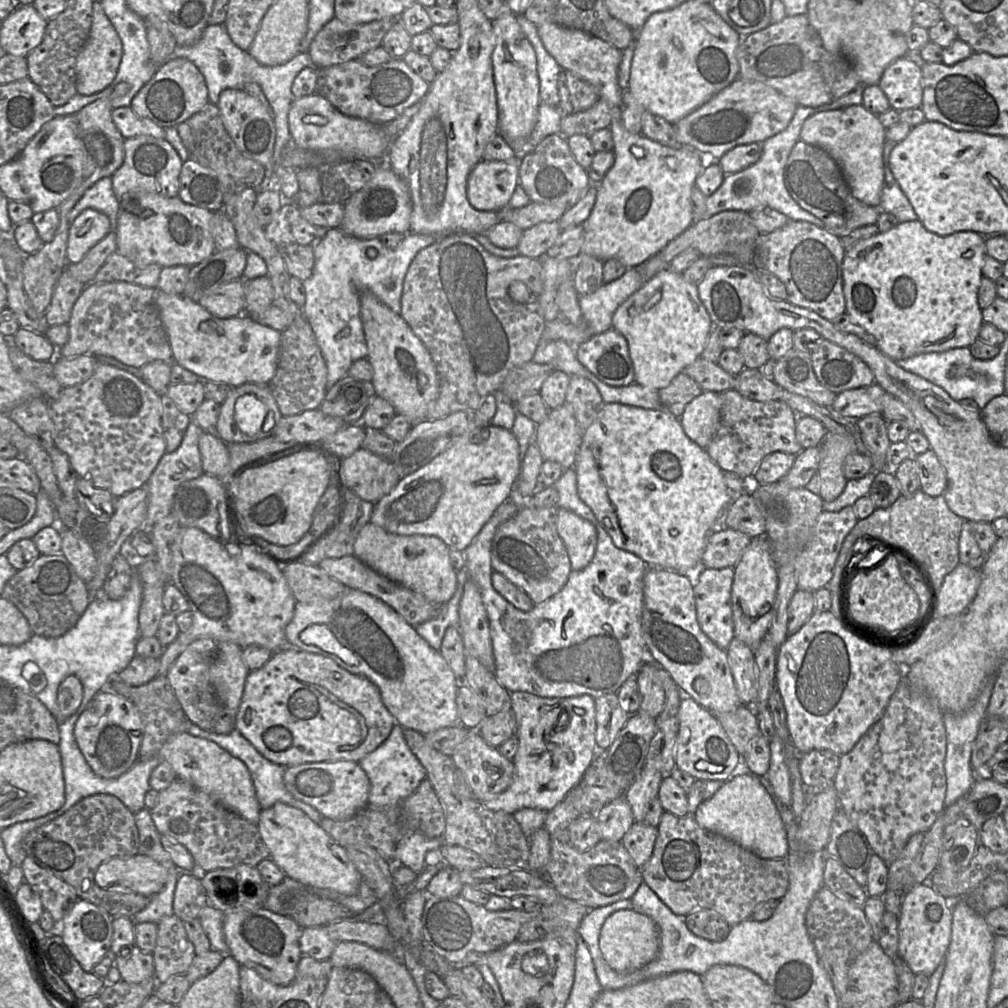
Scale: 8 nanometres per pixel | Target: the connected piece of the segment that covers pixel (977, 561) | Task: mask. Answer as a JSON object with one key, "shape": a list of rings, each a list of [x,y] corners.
{"shape":[[[964,520],[959,537],[959,563],[981,569],[997,539],[992,523]]]}

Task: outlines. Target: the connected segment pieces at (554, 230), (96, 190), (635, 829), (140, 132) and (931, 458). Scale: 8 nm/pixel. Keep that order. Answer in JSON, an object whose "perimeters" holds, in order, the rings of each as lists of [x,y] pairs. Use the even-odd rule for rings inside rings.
{"perimeters":[[[[558,221],[541,222],[524,230],[517,249],[520,255],[539,258],[556,242],[562,229]]],[[[103,177],[89,187],[68,213],[69,224],[85,209],[95,209],[105,214],[115,229],[119,202],[112,189],[111,177]]],[[[635,821],[623,836],[621,842],[639,869],[648,863],[657,835],[658,827]]],[[[129,106],[112,109],[111,118],[124,139],[135,136],[165,139],[165,128],[148,118],[138,116]]],[[[930,448],[916,456],[920,489],[930,496],[943,495],[947,487],[947,477],[936,453]]]]}

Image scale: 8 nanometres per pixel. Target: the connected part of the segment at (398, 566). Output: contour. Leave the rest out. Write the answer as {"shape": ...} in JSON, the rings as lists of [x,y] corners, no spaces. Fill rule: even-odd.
{"shape":[[[370,522],[360,530],[354,543],[354,556],[380,575],[424,595],[434,604],[445,604],[457,588],[457,572],[449,558],[450,548],[432,535],[397,535]]]}

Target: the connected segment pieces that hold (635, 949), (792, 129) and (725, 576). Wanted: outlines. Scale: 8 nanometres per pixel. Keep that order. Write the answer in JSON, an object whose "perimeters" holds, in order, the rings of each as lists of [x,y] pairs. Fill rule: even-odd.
{"perimeters":[[[[633,909],[619,910],[604,922],[599,947],[608,965],[619,974],[631,973],[654,960],[660,949],[660,931],[647,915]]],[[[859,86],[830,104],[818,107],[798,106],[787,128],[762,143],[762,154],[760,159],[747,168],[736,172],[738,173],[737,182],[731,181],[728,189],[726,189],[729,191],[719,199],[718,205],[724,205],[724,208],[727,208],[727,210],[740,210],[747,213],[769,207],[786,215],[790,220],[807,221],[819,228],[824,228],[825,224],[822,220],[802,209],[790,196],[784,183],[785,165],[794,145],[800,140],[800,132],[803,123],[808,117],[820,112],[836,110],[851,105],[861,105],[862,102],[863,86]],[[735,187],[736,190],[731,192],[731,188],[735,189]]],[[[733,567],[722,569],[699,568],[692,579],[696,617],[702,632],[719,648],[727,649],[734,639],[734,623],[731,607]]]]}

